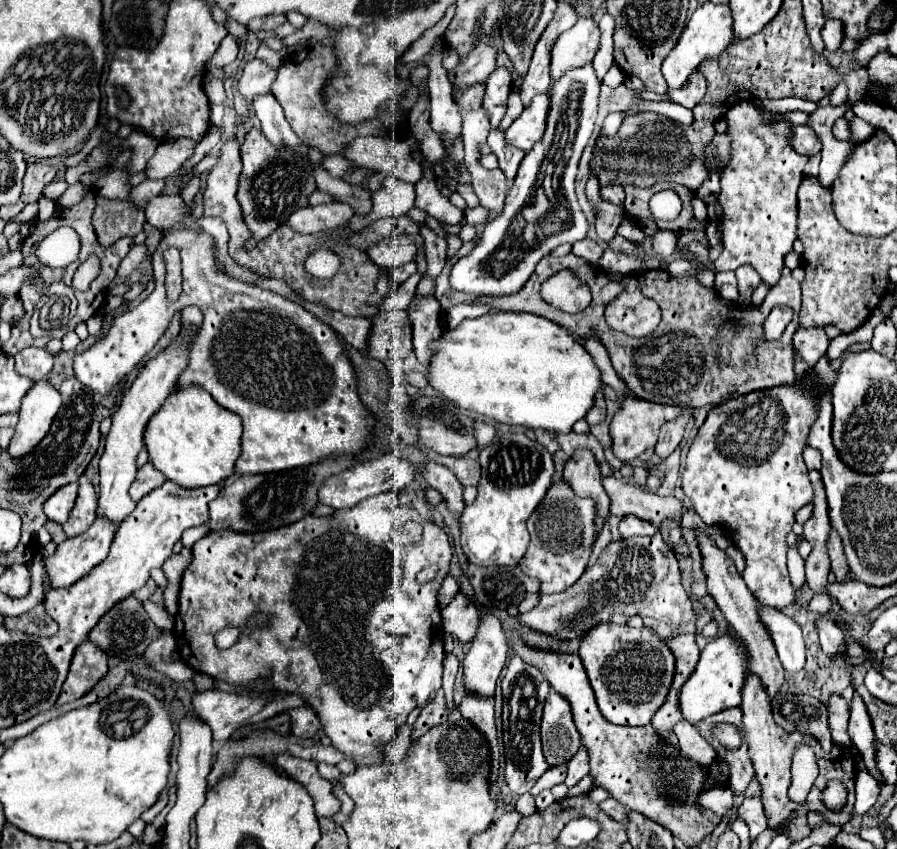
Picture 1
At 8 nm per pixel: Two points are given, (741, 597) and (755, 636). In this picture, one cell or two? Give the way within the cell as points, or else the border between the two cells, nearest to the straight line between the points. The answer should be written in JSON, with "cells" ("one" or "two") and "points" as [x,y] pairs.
{"cells":"one","points":[[751,617]]}

